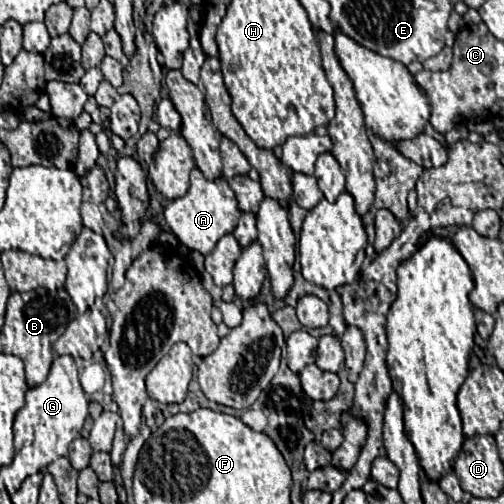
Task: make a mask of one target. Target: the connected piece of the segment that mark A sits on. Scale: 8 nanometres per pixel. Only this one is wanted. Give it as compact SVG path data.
M194 169L190 175L190 183L192 185L184 197L178 197L166 205L164 217L170 231L180 239L180 243L184 243L192 251L208 255L216 247L220 237L236 229L236 223L240 219L240 209L236 197L232 195L232 189L224 179L206 181L204 175L198 169Z

